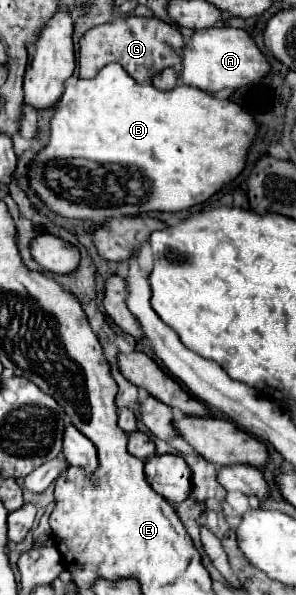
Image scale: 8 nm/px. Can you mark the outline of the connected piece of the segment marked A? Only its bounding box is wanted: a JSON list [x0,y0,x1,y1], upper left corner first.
[178,27,268,91]

